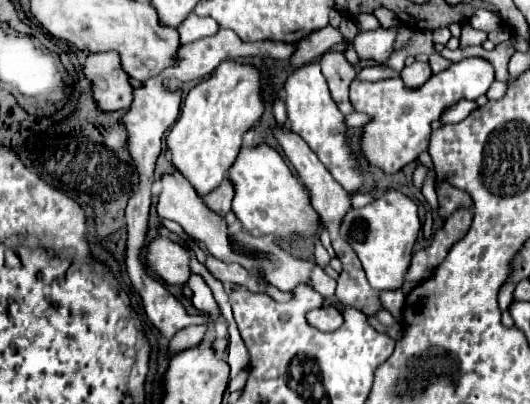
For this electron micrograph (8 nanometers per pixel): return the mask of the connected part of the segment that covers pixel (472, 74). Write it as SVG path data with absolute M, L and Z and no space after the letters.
M464 58L452 64L440 74L432 74L428 82L420 88L408 88L400 78L382 80L382 82L362 82L354 80L350 86L350 100L358 112L370 114L374 120L364 126L362 150L370 164L382 168L388 174L398 172L404 164L416 162L422 152L428 150L432 122L454 106L460 98L476 100L486 94L494 82L494 68L484 58Z

